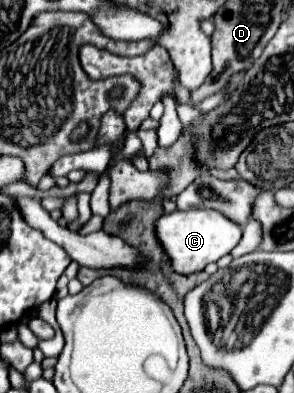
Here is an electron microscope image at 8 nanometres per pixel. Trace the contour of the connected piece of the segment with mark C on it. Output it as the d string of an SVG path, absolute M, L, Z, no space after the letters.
M196 208L188 212L176 210L156 220L156 236L166 254L170 256L172 268L178 274L194 274L204 270L206 264L220 260L224 254L230 254L232 248L242 238L242 226L232 222L218 210L206 210L206 208Z

